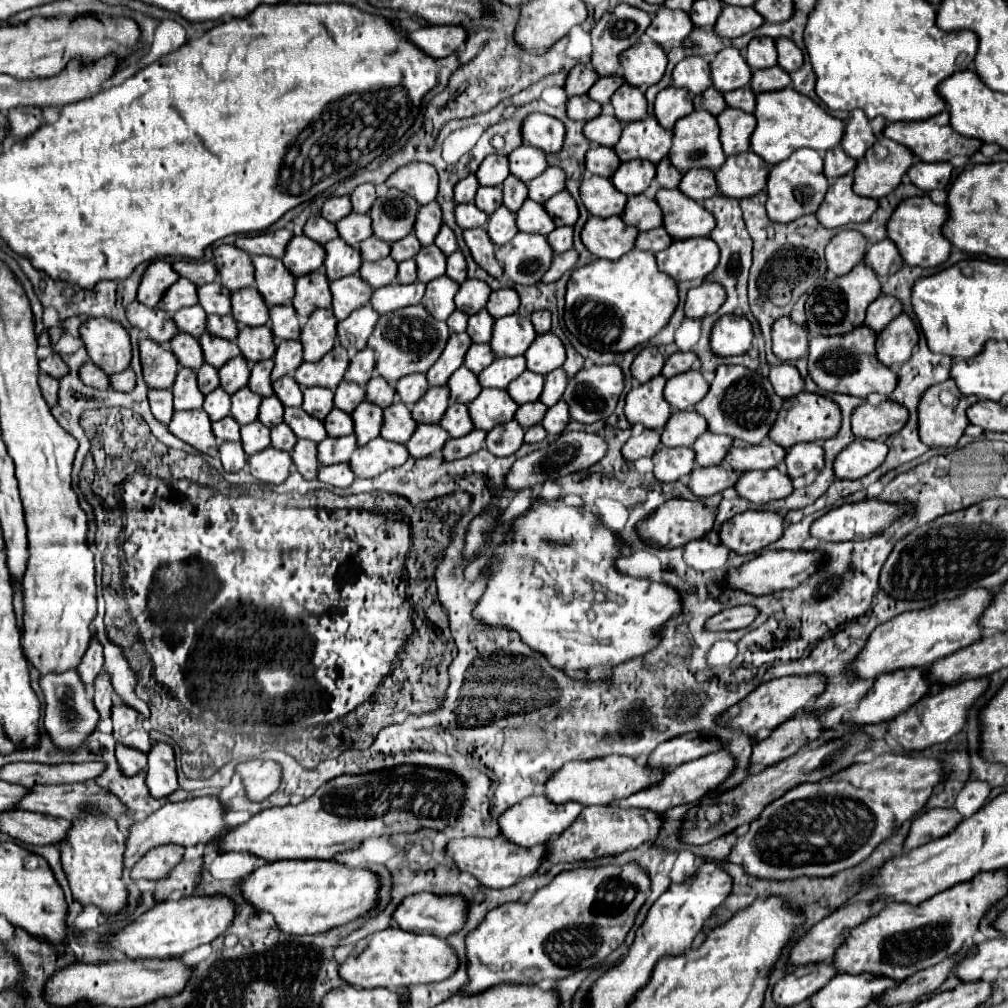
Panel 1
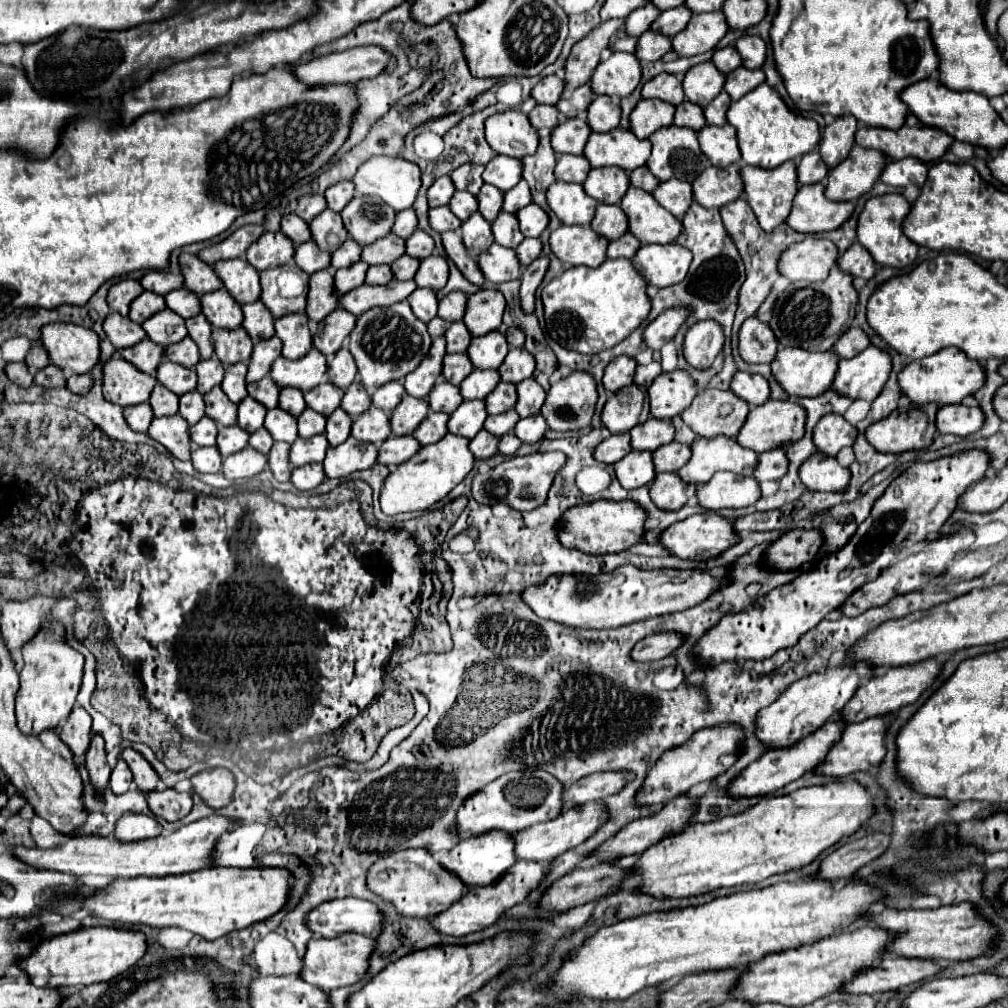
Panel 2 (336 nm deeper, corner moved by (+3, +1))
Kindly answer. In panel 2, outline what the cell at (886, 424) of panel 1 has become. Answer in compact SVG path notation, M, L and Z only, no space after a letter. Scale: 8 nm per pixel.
M826 414L814 428L814 444L828 456L836 456L844 446L854 446L856 436L856 426L840 414Z

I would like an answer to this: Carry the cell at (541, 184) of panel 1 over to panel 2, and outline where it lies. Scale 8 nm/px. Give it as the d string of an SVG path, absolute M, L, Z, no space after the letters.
M520 180L512 190L504 192L504 210L506 212L518 212L520 208L528 206L532 202L532 192L528 188L528 182L526 180Z

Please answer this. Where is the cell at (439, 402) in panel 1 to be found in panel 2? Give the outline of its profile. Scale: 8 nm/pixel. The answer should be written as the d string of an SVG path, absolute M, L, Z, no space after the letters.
M414 396L402 398L398 408L394 408L394 412L390 416L392 432L398 436L414 434L414 430L420 426L420 422L428 416L428 410L430 410L430 406L428 406L428 400L424 400L424 398L414 398Z

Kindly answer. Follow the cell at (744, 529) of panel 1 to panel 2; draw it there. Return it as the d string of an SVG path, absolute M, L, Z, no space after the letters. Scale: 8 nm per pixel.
M702 512L702 514L692 514L686 520L672 524L668 530L664 530L664 534L660 536L660 542L678 558L706 562L706 560L720 556L728 548L736 546L740 542L740 538L734 530L734 520L728 520L728 518L720 516L718 512Z

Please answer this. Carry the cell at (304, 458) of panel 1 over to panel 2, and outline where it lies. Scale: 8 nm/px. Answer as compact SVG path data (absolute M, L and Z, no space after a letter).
M276 442L268 454L268 464L276 480L288 482L292 476L292 466L290 466L290 444L288 442Z

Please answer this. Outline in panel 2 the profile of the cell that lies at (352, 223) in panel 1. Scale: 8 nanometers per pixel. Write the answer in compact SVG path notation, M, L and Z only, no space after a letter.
M326 208L322 214L318 214L310 222L310 230L312 230L314 242L330 254L348 238L348 232L344 228L340 214L330 210L330 208Z

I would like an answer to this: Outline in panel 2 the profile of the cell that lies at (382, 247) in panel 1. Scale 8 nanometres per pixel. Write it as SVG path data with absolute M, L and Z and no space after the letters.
M348 238L334 254L332 254L332 266L334 268L344 268L344 266L352 266L356 262L360 262L362 256L362 246L358 242L354 242L352 238Z

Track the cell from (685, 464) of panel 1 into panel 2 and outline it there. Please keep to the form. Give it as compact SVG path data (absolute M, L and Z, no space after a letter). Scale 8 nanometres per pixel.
M632 450L622 458L620 462L614 464L616 478L622 484L622 488L640 488L646 486L656 478L654 462L652 462L652 452L636 452Z

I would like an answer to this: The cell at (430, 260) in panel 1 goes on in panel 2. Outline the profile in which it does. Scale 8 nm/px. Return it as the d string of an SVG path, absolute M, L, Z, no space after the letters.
M404 254L396 262L392 262L390 266L392 266L392 272L394 272L394 278L396 280L412 280L414 274L418 272L420 260L418 258L410 258L408 254Z

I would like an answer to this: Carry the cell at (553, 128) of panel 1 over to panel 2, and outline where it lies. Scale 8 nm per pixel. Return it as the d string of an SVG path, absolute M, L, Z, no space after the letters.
M520 110L494 114L486 120L486 140L498 152L512 158L524 158L538 148L538 130Z

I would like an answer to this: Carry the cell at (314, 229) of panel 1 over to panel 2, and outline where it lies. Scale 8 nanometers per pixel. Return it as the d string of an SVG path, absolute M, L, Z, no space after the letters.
M286 214L282 218L282 232L298 246L298 244L304 244L312 238L312 232L310 232L310 226L298 218L296 214Z

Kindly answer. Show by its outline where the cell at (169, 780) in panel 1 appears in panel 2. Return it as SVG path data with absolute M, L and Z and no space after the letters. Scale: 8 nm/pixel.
M174 788L152 790L148 794L148 806L154 816L164 818L168 822L176 822L192 810L192 796L180 794Z

